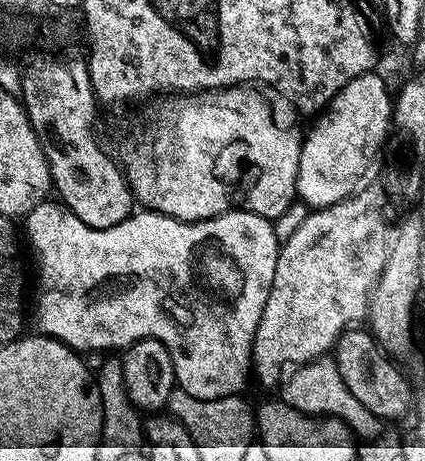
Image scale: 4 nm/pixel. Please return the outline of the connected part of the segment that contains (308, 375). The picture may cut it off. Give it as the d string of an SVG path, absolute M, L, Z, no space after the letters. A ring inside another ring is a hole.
M331 356L318 357L314 361L307 361L305 365L293 368L283 378L278 392L281 393L279 396L284 404L301 415L307 415L307 413L331 415L343 421L352 430L353 438L361 442L374 440L382 428L382 422L374 415L374 411L366 411L366 407L362 407L362 403L358 403L358 399L350 395L350 390L346 387L346 383L342 383L342 375L338 375L338 367Z

